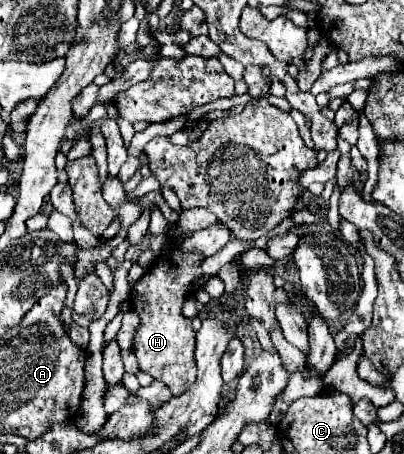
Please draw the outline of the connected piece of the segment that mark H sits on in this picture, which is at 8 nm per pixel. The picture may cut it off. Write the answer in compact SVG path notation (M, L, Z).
M174 236L168 240L162 256L154 260L148 274L144 274L144 278L138 280L130 292L130 304L134 302L134 312L138 312L142 320L142 326L134 336L132 348L138 358L140 370L156 380L162 380L172 390L172 396L180 396L196 380L196 334L190 318L182 314L182 304L184 298L190 294L194 280L202 276L198 268L200 262L202 258L198 258L198 254L180 252L180 236Z

